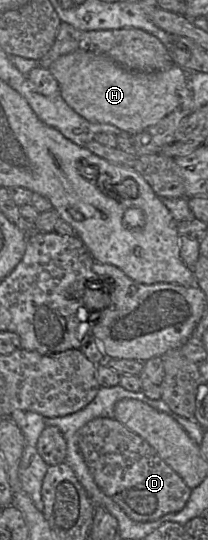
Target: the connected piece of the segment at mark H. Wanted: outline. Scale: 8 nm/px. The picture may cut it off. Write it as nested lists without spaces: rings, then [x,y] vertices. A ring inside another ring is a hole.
[[[77,50],[60,56],[48,69],[59,84],[62,98],[76,113],[91,123],[111,124],[131,135],[156,125],[173,112],[188,95],[192,95],[188,82],[189,73],[176,64],[161,71],[131,71],[104,55]]]

